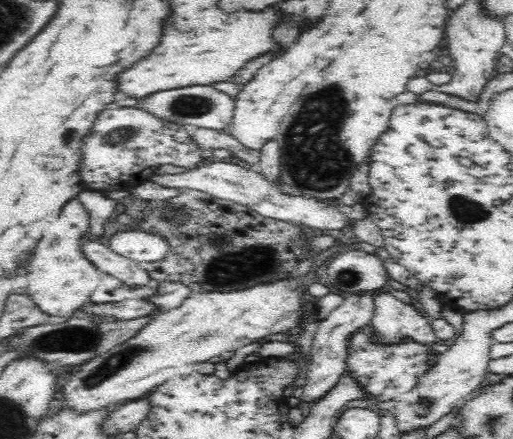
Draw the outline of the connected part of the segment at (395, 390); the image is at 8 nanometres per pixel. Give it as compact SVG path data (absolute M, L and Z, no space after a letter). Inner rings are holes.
M364 324L360 326L355 332L349 335L348 347L346 347L345 358L343 359L343 369L345 375L349 375L355 385L359 387L359 391L363 393L361 399L374 399L377 402L390 401L390 399L400 400L413 387L418 385L421 377L428 372L441 355L434 353L431 345L427 343L419 343L410 336L404 336L398 343L379 343L376 340L376 330L372 324Z

